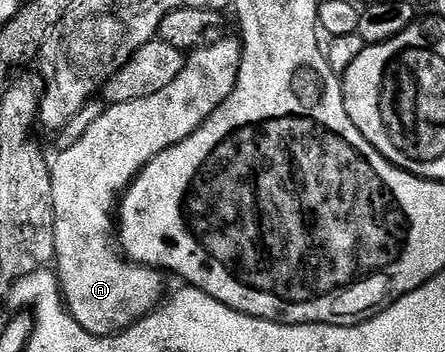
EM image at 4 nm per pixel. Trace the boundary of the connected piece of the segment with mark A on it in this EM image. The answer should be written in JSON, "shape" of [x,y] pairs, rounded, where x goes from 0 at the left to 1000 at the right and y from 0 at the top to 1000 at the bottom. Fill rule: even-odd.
{"shape":[[[454,134],[454,153],[445,153],[438,142],[425,145],[409,188],[409,213],[413,213],[413,227],[422,227],[431,244],[458,239],[458,261],[375,261],[375,256],[355,256],[355,267],[337,267],[337,278],[315,278],[303,281],[301,290],[265,293],[236,304],[204,349],[202,364],[193,369],[184,392],[178,392],[175,403],[169,403],[155,423],[128,429],[124,435],[126,457],[124,449],[115,457],[112,469],[121,528],[121,688],[126,690],[121,761],[128,776],[128,804],[135,813],[137,838],[144,844],[148,881],[207,955],[254,955],[297,929],[308,909],[324,906],[324,901],[344,884],[366,849],[362,841],[369,830],[371,781],[357,764],[328,759],[326,750],[301,750],[297,741],[285,739],[274,724],[272,707],[263,702],[265,682],[256,668],[256,605],[263,599],[265,571],[288,543],[288,531],[297,526],[310,491],[339,455],[355,449],[355,438],[364,438],[382,415],[409,403],[418,392],[427,392],[427,381],[436,381],[436,369],[452,364],[463,347],[463,335],[472,335],[481,324],[481,313],[490,313],[490,301],[499,301],[499,290],[508,290],[508,278],[526,256],[526,244],[512,244],[512,239],[517,233],[530,233],[530,227],[528,222],[512,222],[512,216],[494,216],[494,205],[508,205],[508,188],[503,182],[494,188],[494,170],[485,165],[481,142],[472,142],[472,153],[458,153],[458,134]]]}

